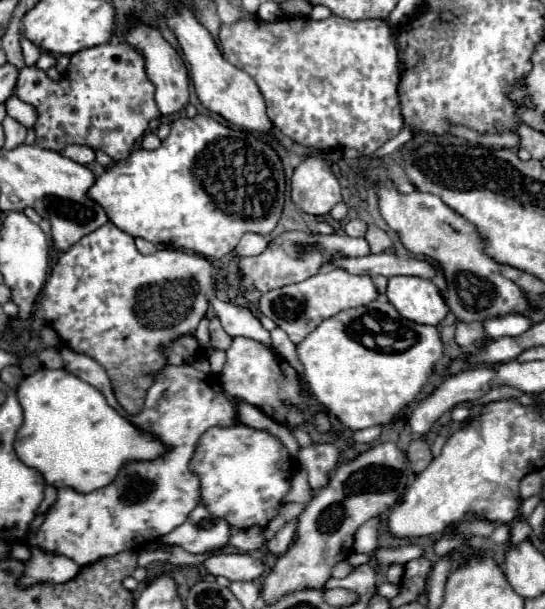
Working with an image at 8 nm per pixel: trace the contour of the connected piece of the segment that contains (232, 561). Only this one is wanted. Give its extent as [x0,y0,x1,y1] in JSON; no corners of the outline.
[203,553,263,581]

